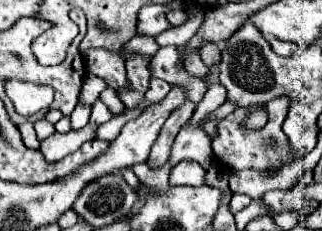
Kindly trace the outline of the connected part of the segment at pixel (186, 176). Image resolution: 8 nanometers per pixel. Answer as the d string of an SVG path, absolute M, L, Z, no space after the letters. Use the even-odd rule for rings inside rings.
M179 161L171 169L169 185L171 187L179 187L179 185L201 187L201 185L205 185L205 175L207 175L207 171L197 161Z

